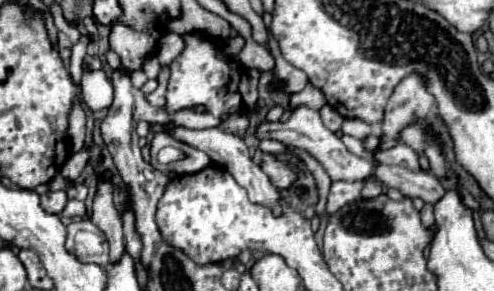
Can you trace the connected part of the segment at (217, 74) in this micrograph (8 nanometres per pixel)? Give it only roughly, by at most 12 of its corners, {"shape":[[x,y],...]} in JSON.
{"shape":[[184,36],[170,64],[166,110],[206,106],[244,136],[238,76],[216,40]]}

